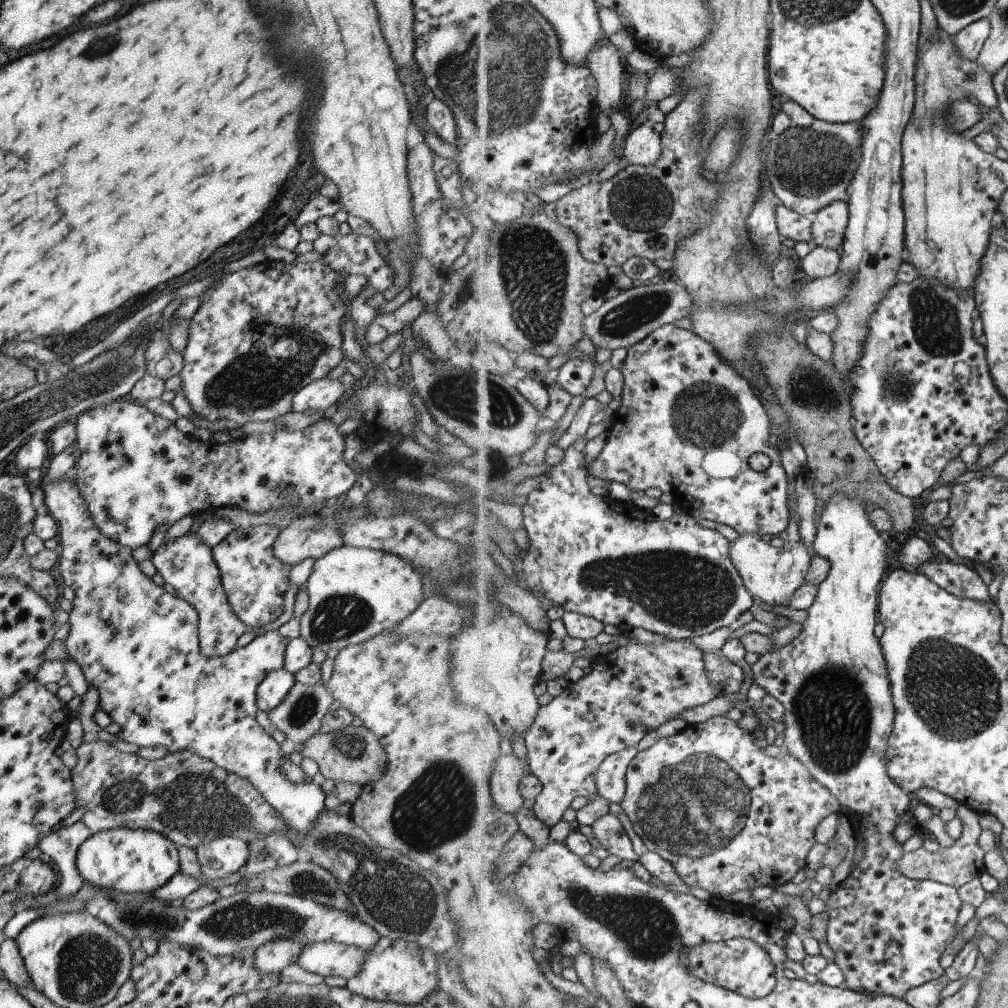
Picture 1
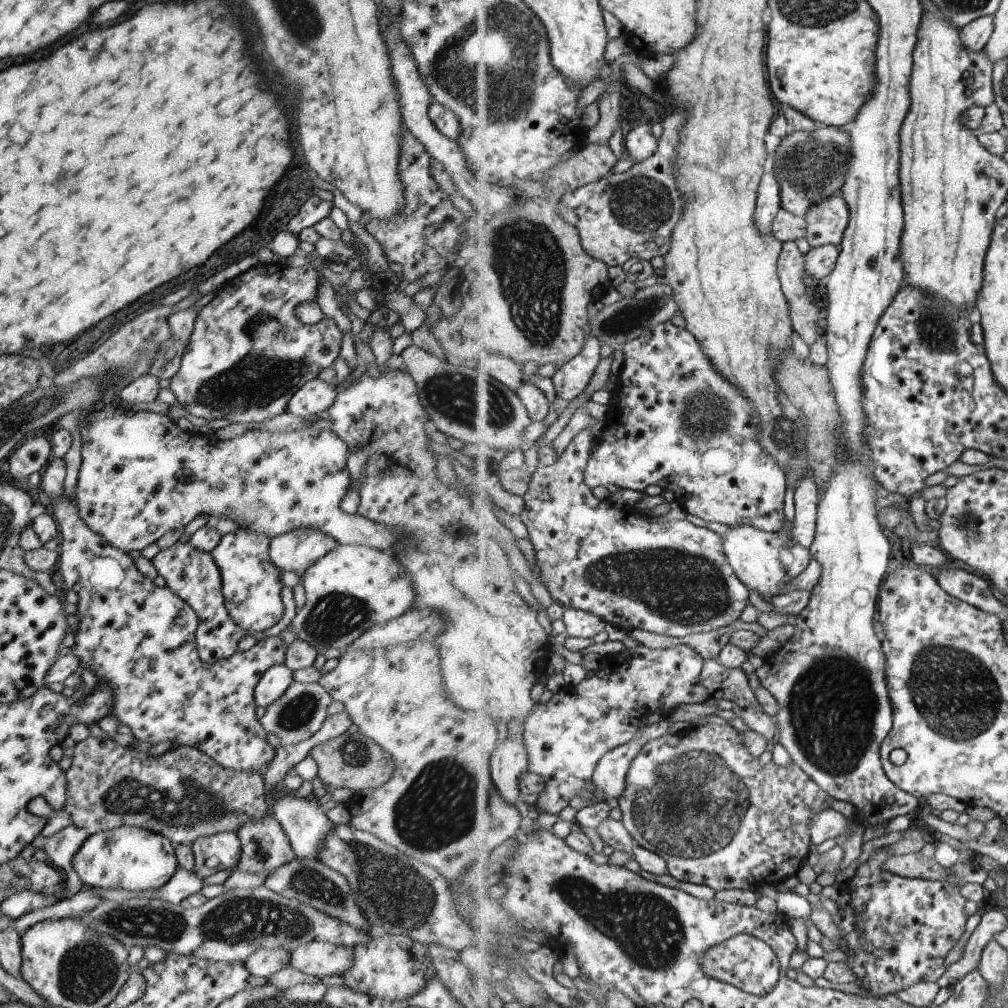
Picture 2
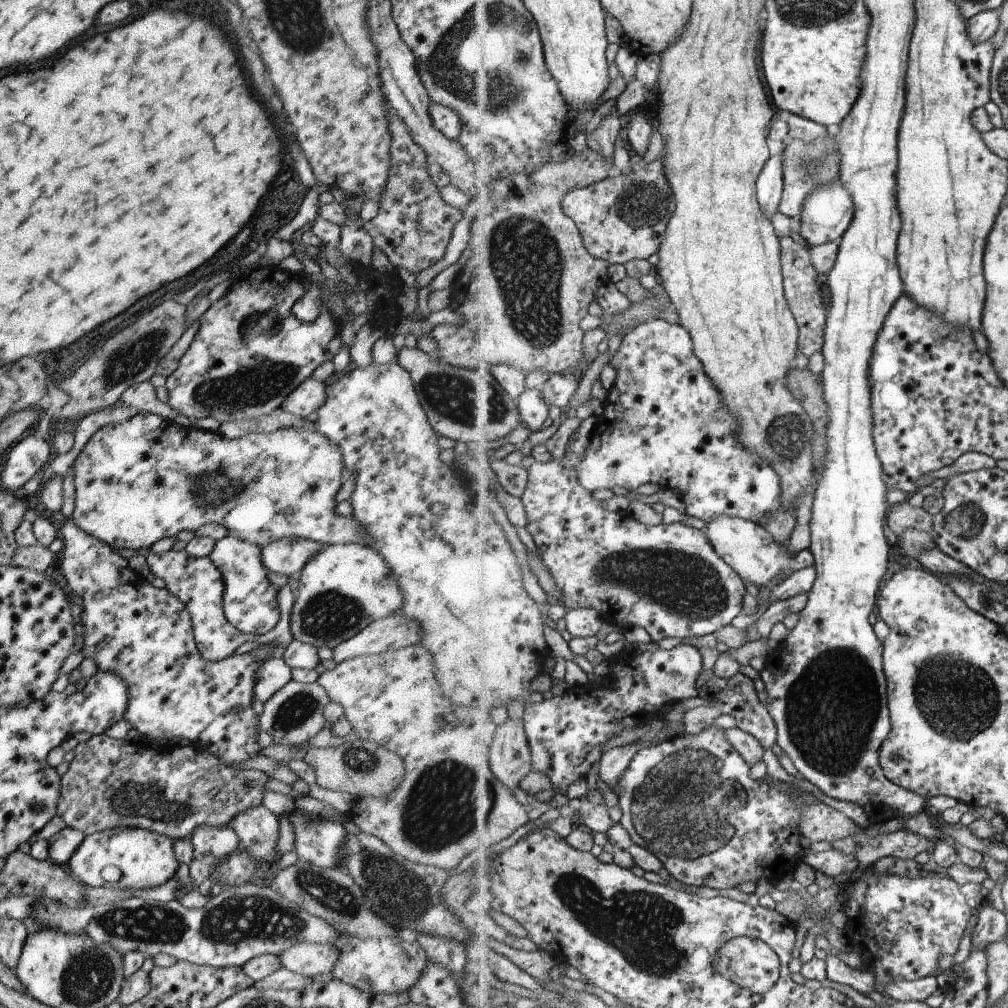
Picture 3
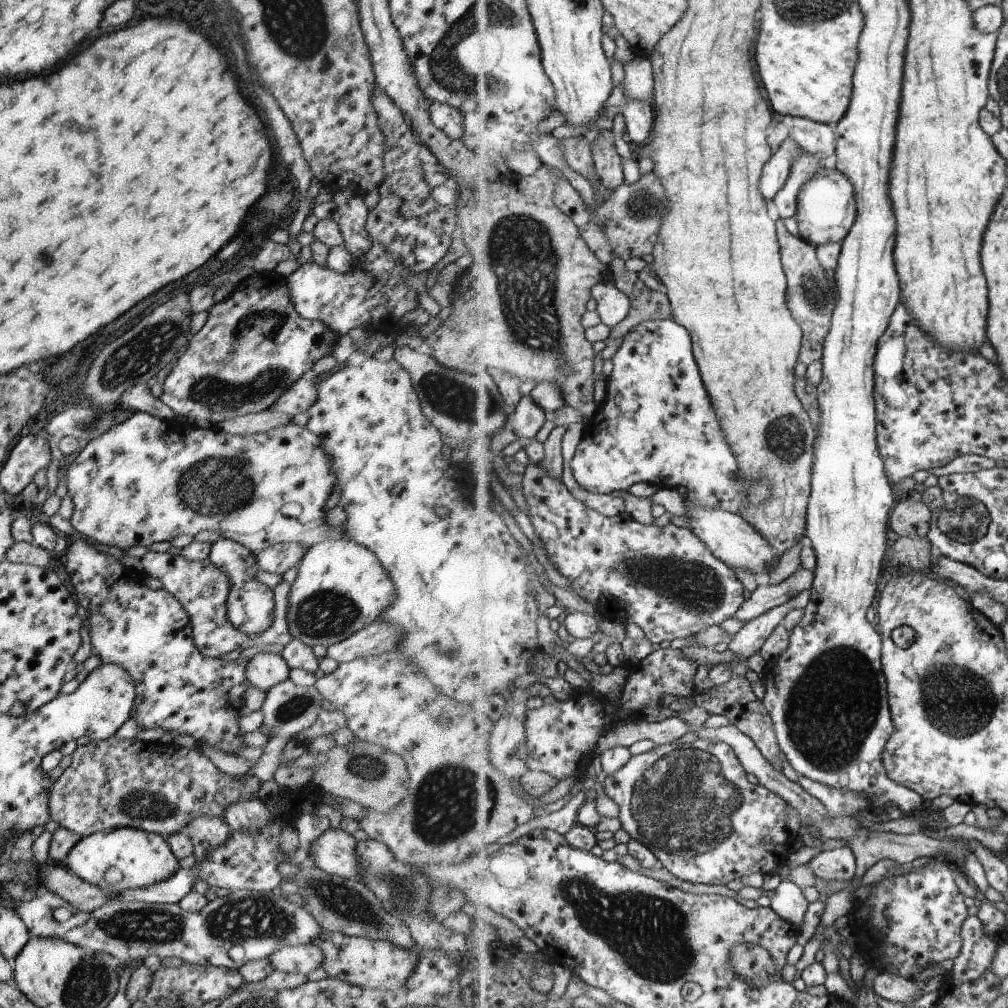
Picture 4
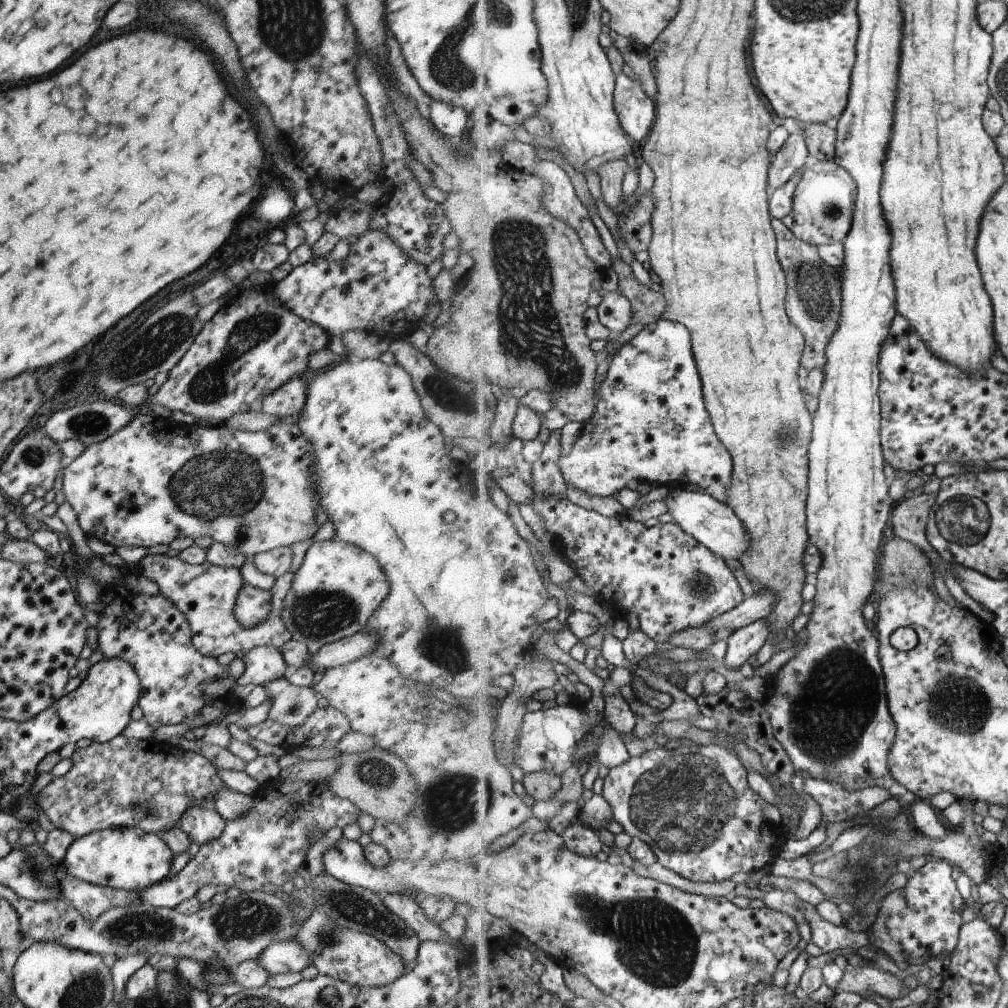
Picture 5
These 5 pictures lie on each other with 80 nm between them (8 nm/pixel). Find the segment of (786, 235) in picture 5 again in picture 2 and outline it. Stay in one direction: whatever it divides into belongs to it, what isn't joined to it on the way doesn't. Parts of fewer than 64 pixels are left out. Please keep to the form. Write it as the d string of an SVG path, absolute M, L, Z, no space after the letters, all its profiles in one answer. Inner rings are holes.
M785 242L778 260L778 275L790 304L794 330L811 346L820 339L817 332L819 307L814 290L810 290L805 284L805 276L809 274L805 257L795 242Z

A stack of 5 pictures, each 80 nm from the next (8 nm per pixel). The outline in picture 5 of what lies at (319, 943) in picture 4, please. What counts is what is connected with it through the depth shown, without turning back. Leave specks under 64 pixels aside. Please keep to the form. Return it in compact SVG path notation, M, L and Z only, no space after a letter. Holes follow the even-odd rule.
M312 910L293 938L309 954L319 974L360 987L380 987L397 980L404 972L402 958L376 938L359 931L335 927L321 910Z

